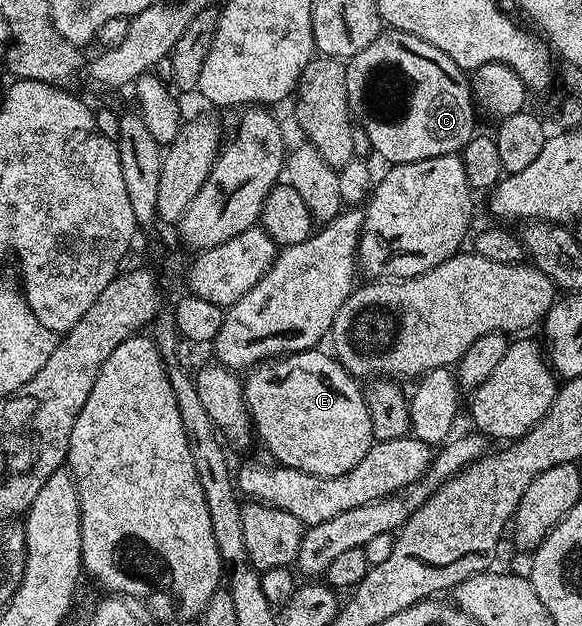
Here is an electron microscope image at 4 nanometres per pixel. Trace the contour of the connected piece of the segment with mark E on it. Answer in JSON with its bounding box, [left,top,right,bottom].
[244,350,376,476]

